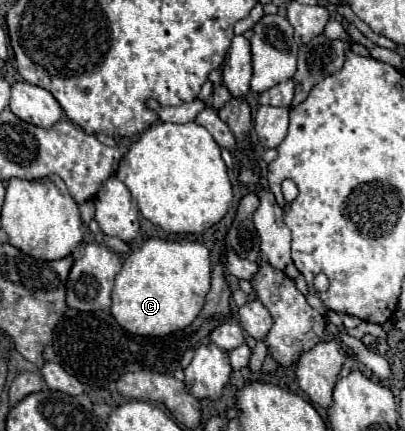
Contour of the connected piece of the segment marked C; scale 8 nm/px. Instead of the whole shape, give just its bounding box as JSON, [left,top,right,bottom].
[111,239,211,337]

